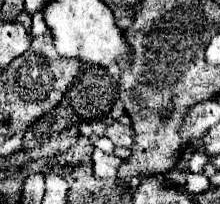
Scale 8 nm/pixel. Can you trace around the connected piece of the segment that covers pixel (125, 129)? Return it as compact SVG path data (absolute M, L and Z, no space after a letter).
M114 122L114 124L106 126L104 136L110 138L114 142L114 146L126 146L126 148L132 146L132 128L122 122Z

